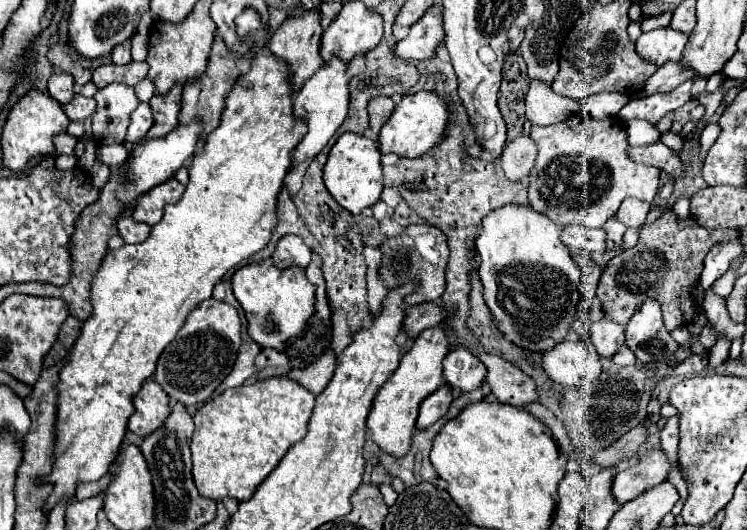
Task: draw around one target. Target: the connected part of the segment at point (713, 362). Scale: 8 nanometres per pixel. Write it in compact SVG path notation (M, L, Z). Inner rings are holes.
M719 336L717 344L713 346L713 350L709 354L709 368L717 368L729 356L729 348L731 348L731 340L725 336Z

